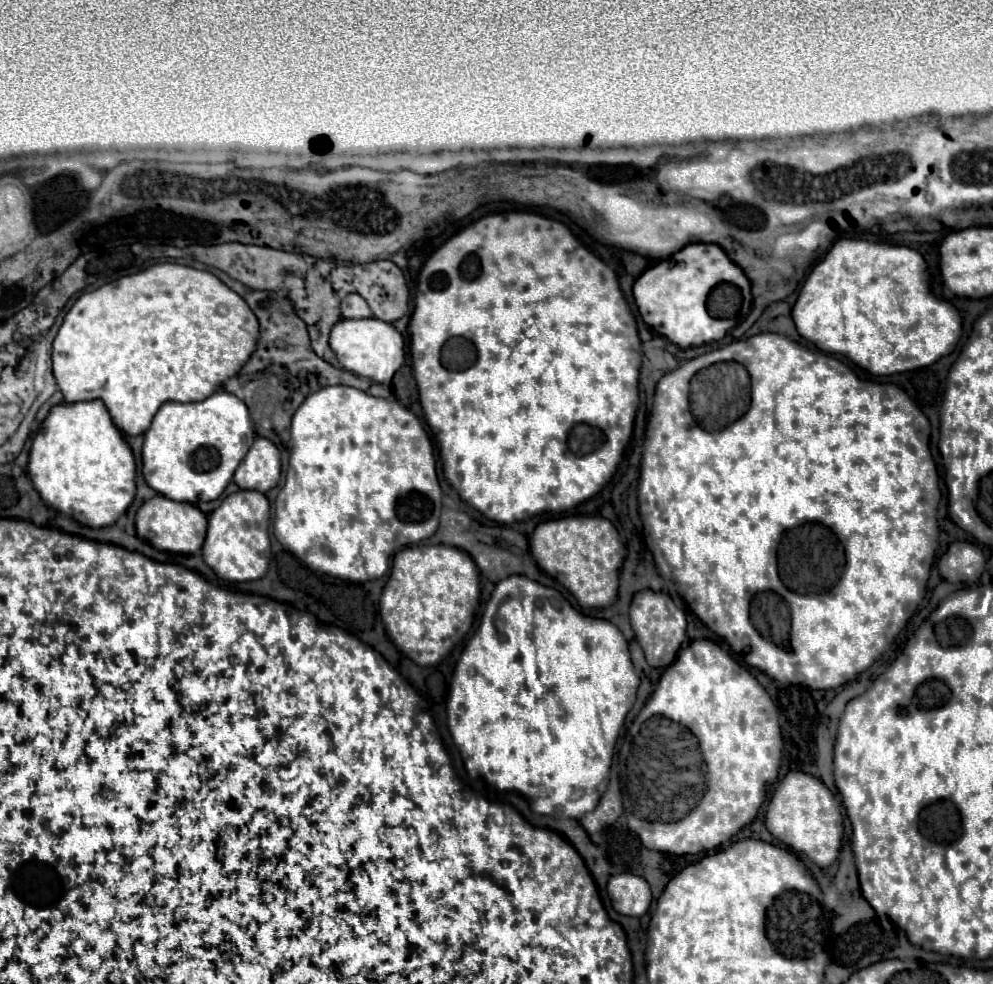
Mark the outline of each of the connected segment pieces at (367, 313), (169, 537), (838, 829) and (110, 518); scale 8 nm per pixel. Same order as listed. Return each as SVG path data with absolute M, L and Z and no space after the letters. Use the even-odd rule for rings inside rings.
M347 294L341 302L341 314L343 318L371 318L373 312L367 304L367 300L359 294Z
M157 494L141 504L141 508L135 514L135 528L137 536L147 540L157 550L167 550L175 554L193 554L203 546L206 537L208 519L205 514L189 504L189 502L175 502L169 500L163 494Z
M789 772L779 782L765 814L767 830L793 852L805 854L817 866L829 866L837 860L843 836L843 826L839 824L843 824L841 804L837 804L835 796L819 778L805 772Z
M101 400L53 406L33 438L27 472L51 508L91 528L111 526L135 498L135 456Z

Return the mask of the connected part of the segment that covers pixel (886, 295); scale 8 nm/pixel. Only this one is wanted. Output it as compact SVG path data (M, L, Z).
M837 240L831 252L821 260L803 282L797 302L791 310L797 332L817 348L851 356L851 360L873 376L917 370L949 354L961 336L961 316L929 292L929 274L923 256L907 246L875 244L867 240Z

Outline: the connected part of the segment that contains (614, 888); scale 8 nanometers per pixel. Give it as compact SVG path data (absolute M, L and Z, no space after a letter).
M629 872L611 876L607 894L613 908L625 916L643 916L651 906L651 888L647 880Z

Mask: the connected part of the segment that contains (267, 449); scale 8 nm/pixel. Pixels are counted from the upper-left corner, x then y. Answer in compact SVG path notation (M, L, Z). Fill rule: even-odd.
M255 438L253 446L241 460L233 480L243 490L267 492L277 486L281 476L281 454L267 438Z

